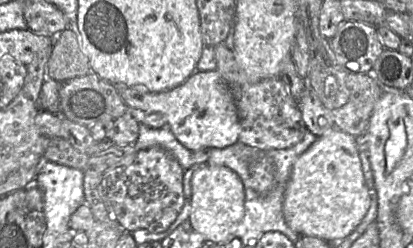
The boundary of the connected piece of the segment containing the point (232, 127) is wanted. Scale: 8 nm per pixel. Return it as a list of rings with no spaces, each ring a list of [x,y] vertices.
[[[217,70],[195,71],[184,83],[167,91],[150,92],[147,88],[134,88],[124,85],[117,86],[117,88],[120,97],[132,112],[137,114],[162,113],[167,120],[167,127],[178,141],[192,152],[202,148],[225,148],[238,141],[240,122],[237,108],[227,83]]]

